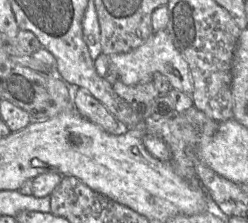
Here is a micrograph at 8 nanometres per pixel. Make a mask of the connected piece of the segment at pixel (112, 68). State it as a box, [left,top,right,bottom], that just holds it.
[106,30,193,95]

